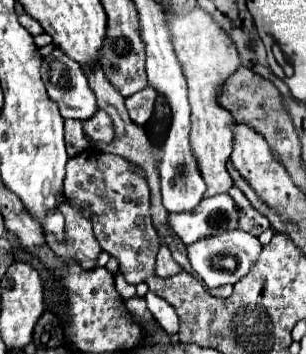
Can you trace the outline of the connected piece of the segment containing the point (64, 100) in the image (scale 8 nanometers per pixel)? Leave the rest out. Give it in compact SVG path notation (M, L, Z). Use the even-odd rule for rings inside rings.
M57 47L51 55L41 61L41 79L47 87L49 97L59 105L63 119L89 119L95 109L95 95L87 85L85 73L81 67L71 61Z

